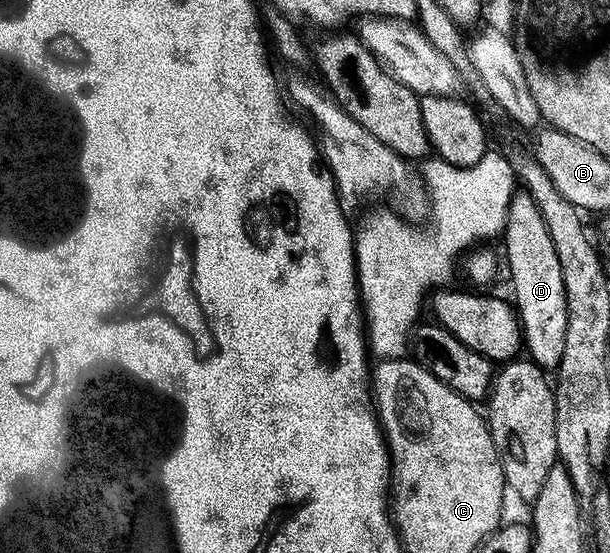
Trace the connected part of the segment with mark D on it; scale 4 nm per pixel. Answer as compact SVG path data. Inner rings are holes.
M527 192L515 193L510 200L505 238L504 266L510 269L510 282L514 285L512 302L522 324L525 353L538 366L557 368L564 356L564 332L568 328L564 276L560 276L560 259L556 257L552 236L548 236L548 224L544 224L540 208L536 208Z

